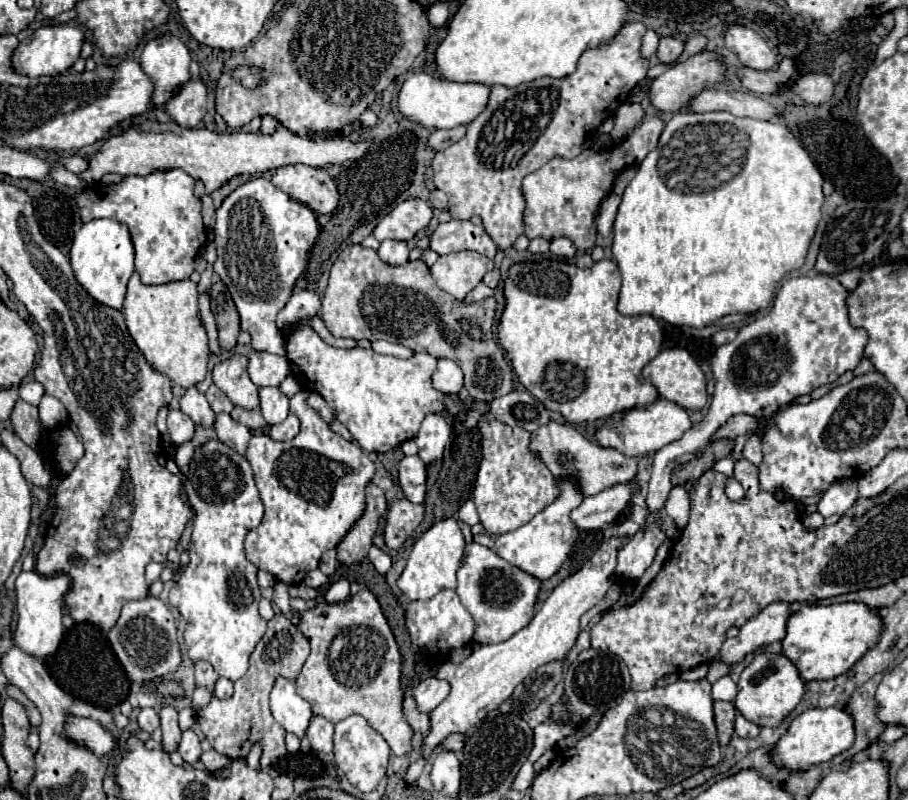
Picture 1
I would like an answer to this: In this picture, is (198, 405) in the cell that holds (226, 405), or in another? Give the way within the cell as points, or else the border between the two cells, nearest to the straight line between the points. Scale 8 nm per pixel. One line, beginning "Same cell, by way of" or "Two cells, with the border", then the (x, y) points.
Two cells, with the border (205, 394), (206, 400), (208, 400), (208, 404), (210, 404), (210, 408), (212, 408), (212, 410), (217, 415)

